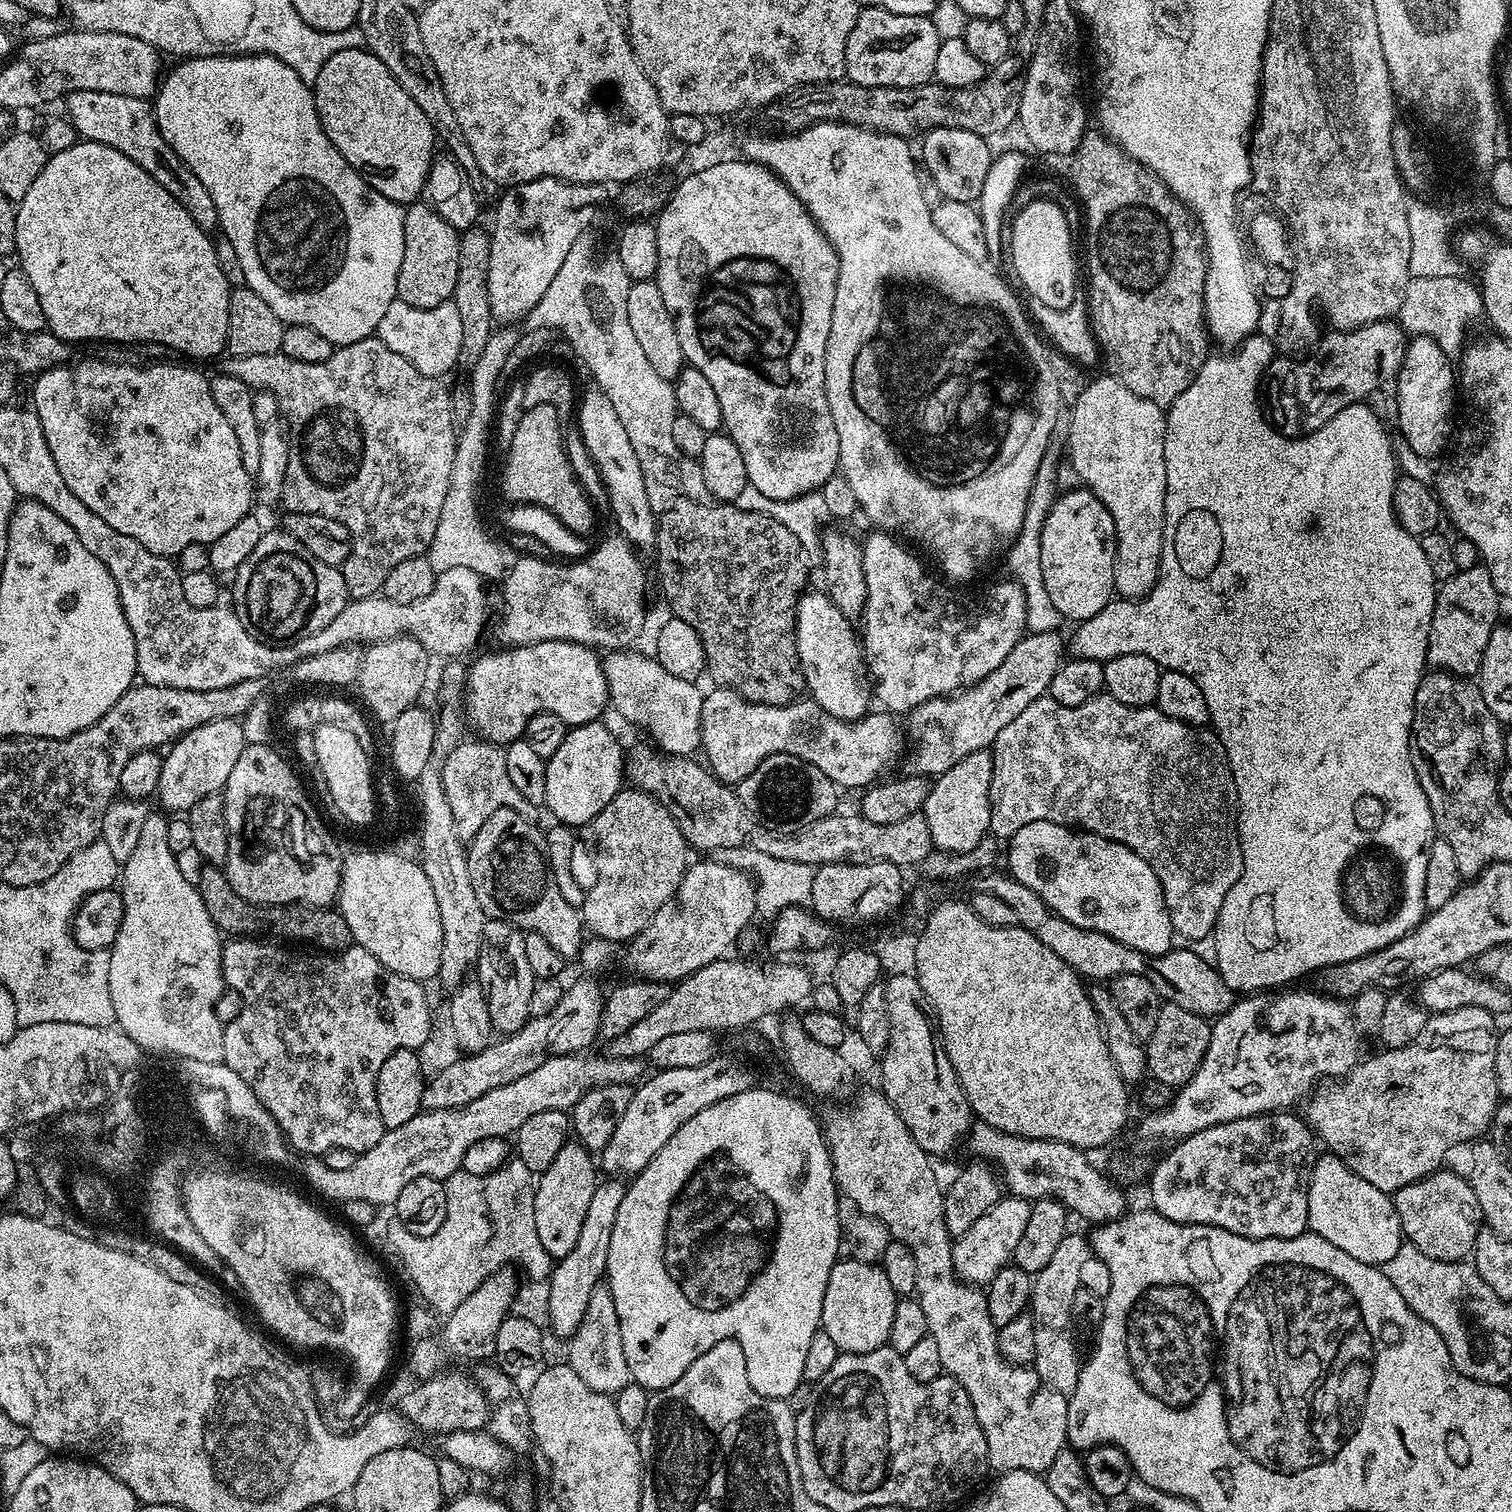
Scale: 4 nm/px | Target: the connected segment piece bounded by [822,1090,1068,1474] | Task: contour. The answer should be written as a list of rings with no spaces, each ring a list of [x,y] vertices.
[[[883,1091],[864,1092],[860,1096],[860,1101],[856,1104],[856,1109],[849,1116],[832,1116],[828,1121],[824,1120],[822,1124],[824,1139],[828,1143],[828,1154],[832,1159],[832,1176],[836,1180],[836,1186],[840,1196],[849,1196],[854,1201],[857,1213],[865,1216],[873,1216],[883,1222],[888,1227],[893,1241],[902,1243],[908,1247],[908,1252],[912,1255],[912,1260],[916,1263],[916,1292],[915,1299],[919,1300],[923,1312],[926,1313],[926,1326],[928,1327],[928,1335],[934,1338],[934,1342],[938,1342],[938,1350],[942,1353],[942,1366],[947,1375],[952,1376],[966,1390],[966,1394],[970,1398],[970,1402],[974,1406],[974,1414],[978,1418],[978,1426],[982,1426],[982,1434],[986,1434],[986,1446],[988,1447],[988,1467],[997,1473],[1006,1472],[1034,1472],[1037,1474],[1047,1473],[1048,1468],[1054,1462],[1058,1451],[1058,1443],[1056,1444],[1056,1428],[1060,1430],[1068,1427],[1068,1396],[1063,1392],[1056,1392],[1053,1388],[1048,1388],[1040,1381],[1035,1367],[1025,1366],[1022,1364],[1009,1364],[1004,1359],[1004,1355],[998,1348],[996,1341],[996,1333],[998,1331],[995,1322],[990,1318],[990,1310],[988,1309],[988,1297],[979,1287],[965,1284],[963,1280],[957,1276],[955,1270],[952,1269],[952,1245],[954,1238],[946,1230],[946,1222],[944,1221],[944,1192],[942,1184],[936,1181],[936,1172],[932,1169],[933,1161],[928,1153],[922,1150],[922,1146],[918,1146],[918,1142],[914,1142],[914,1134],[910,1134],[910,1130],[902,1122],[902,1118],[898,1114],[898,1110],[894,1110],[894,1106],[884,1097]]]

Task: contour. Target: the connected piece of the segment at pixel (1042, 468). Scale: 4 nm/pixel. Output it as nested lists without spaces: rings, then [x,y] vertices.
[[[1062,410],[1058,418],[1052,422],[1052,433],[1048,443],[1044,445],[1042,462],[1036,471],[1036,477],[1032,483],[1032,489],[1026,502],[1026,514],[1022,518],[1020,535],[1009,547],[1006,552],[1008,556],[1008,568],[1011,579],[1022,590],[1026,598],[1026,629],[1029,633],[1034,632],[1060,632],[1065,623],[1062,614],[1058,614],[1054,602],[1050,602],[1050,594],[1046,594],[1046,582],[1042,582],[1042,526],[1046,526],[1048,511],[1052,509],[1052,504],[1056,501],[1058,489],[1056,486],[1056,471],[1058,466],[1065,459],[1066,445],[1070,426],[1072,425],[1072,413],[1068,410]]]

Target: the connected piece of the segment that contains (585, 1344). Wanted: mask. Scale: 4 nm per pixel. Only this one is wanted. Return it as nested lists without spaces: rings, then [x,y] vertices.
[[[597,1286],[594,1294],[590,1294],[590,1302],[586,1302],[586,1314],[582,1314],[582,1322],[567,1344],[566,1362],[574,1374],[578,1374],[578,1378],[590,1386],[590,1390],[615,1397],[629,1384],[626,1350],[622,1350],[622,1334],[618,1326],[618,1310],[614,1310],[614,1298],[608,1293],[607,1287]]]

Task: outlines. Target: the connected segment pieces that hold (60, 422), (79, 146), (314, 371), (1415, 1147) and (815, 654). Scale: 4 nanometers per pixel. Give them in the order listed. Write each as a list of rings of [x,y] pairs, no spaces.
[[[88,360],[85,364],[69,363],[67,366],[51,368],[39,373],[32,384],[32,403],[36,416],[41,420],[45,431],[46,442],[49,443],[50,454],[54,454],[54,462],[58,466],[58,474],[66,482],[68,489],[106,526],[134,538],[134,542],[142,542],[146,550],[159,556],[176,558],[179,552],[187,550],[191,544],[207,546],[213,544],[230,526],[235,526],[243,516],[249,515],[254,508],[254,480],[242,466],[242,454],[238,450],[238,438],[234,438],[234,429],[222,415],[222,410],[214,403],[214,394],[210,394],[209,377],[203,376],[196,368],[187,368],[184,364],[148,364],[139,368],[136,364],[103,364],[100,360]]]
[[[84,140],[70,145],[66,150],[49,155],[46,166],[34,186],[18,201],[16,208],[16,250],[20,256],[19,267],[30,278],[30,286],[38,293],[38,302],[42,302],[42,314],[47,331],[65,342],[72,340],[117,340],[120,344],[161,344],[164,348],[173,348],[184,356],[193,356],[196,360],[208,360],[211,356],[223,353],[228,347],[228,323],[230,322],[230,286],[222,274],[222,266],[216,257],[213,237],[204,232],[182,210],[179,202],[171,196],[142,166],[138,166],[126,154],[99,144],[93,140]]]
[[[373,334],[364,340],[353,344],[339,345],[326,362],[298,362],[294,358],[285,356],[280,352],[274,354],[250,354],[249,356],[228,356],[225,359],[223,375],[242,378],[248,387],[261,392],[274,394],[278,398],[280,415],[286,425],[288,437],[288,461],[286,462],[286,482],[282,504],[288,512],[305,512],[306,514],[326,514],[326,518],[334,518],[347,526],[354,541],[354,552],[342,566],[344,581],[348,587],[349,597],[375,596],[384,587],[386,574],[398,562],[406,562],[406,558],[423,556],[431,546],[438,527],[438,518],[442,511],[442,502],[445,501],[446,492],[450,487],[450,472],[453,469],[455,450],[458,435],[458,421],[452,412],[452,392],[444,385],[443,379],[422,374],[402,354],[396,354],[382,342],[380,337]]]
[[[1463,1008],[1453,1012],[1437,1012],[1429,1015],[1426,1022],[1426,1030],[1401,1048],[1389,1048],[1380,1050],[1377,1056],[1372,1056],[1369,1060],[1361,1059],[1356,1067],[1347,1076],[1337,1079],[1335,1082],[1324,1082],[1319,1085],[1307,1097],[1308,1116],[1306,1123],[1317,1137],[1324,1139],[1324,1144],[1329,1153],[1339,1156],[1344,1165],[1354,1174],[1358,1174],[1370,1186],[1374,1186],[1383,1192],[1394,1194],[1402,1186],[1410,1182],[1418,1182],[1423,1176],[1428,1176],[1431,1172],[1437,1171],[1444,1163],[1446,1150],[1458,1142],[1470,1142],[1471,1140],[1481,1139],[1491,1129],[1492,1119],[1498,1107],[1498,1093],[1496,1090],[1496,1075],[1494,1074],[1494,1050],[1496,1049],[1496,1038],[1498,1027],[1494,1021],[1493,1013],[1482,1010],[1481,1008]]]
[[[805,591],[796,603],[796,649],[800,668],[804,671],[807,695],[815,700],[818,706],[822,706],[826,714],[834,714],[834,718],[843,720],[860,720],[870,712],[870,688],[866,683],[866,668],[862,663],[862,644],[858,639],[857,629],[855,632],[852,628],[855,628],[853,623],[844,617],[842,610],[838,610],[838,606],[834,606],[834,602],[823,591]]]

